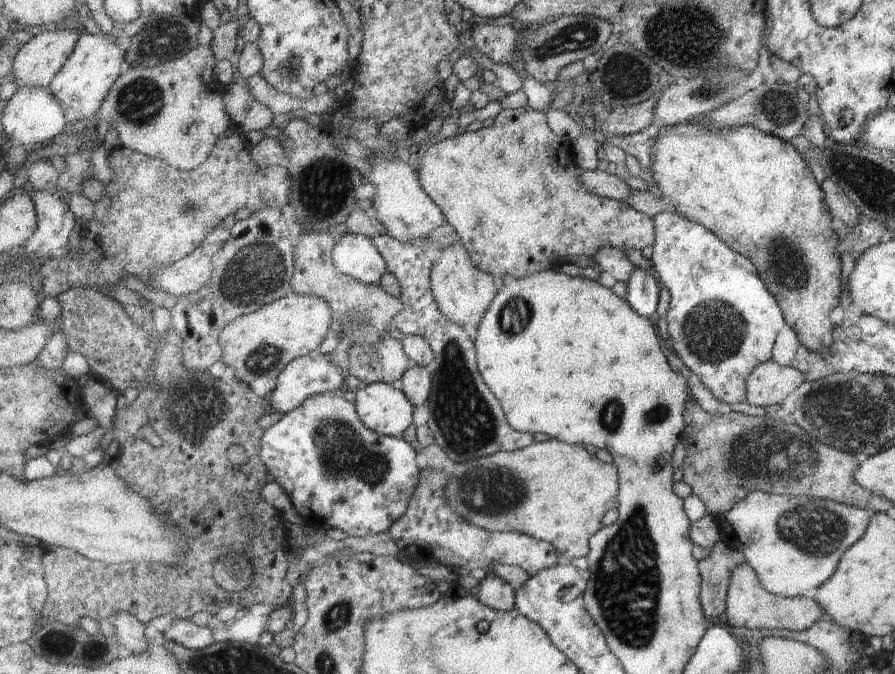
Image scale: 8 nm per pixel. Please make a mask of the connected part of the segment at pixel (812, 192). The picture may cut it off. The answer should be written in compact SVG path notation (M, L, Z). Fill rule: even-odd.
M696 116L692 118L690 122L684 122L684 124L676 124L676 126L667 126L664 130L665 134L659 133L656 144L652 144L651 147L651 159L652 159L652 172L654 172L654 178L660 186L660 190L664 192L669 205L672 209L676 210L682 216L689 218L692 222L701 224L706 227L706 230L713 232L722 242L727 243L735 251L740 254L750 254L750 258L754 258L754 266L758 268L758 274L762 278L762 282L766 282L766 288L770 290L770 294L774 294L774 298L778 298L778 304L782 306L782 312L786 325L788 325L798 337L798 340L802 342L810 352L816 352L816 354L822 354L828 350L828 346L824 346L824 340L826 334L832 334L834 332L834 323L832 319L832 313L837 309L840 304L840 286L842 286L842 262L840 262L840 254L836 250L838 246L838 238L836 238L836 232L832 228L832 222L834 217L831 215L830 209L825 202L825 194L822 192L821 186L816 182L812 171L802 158L801 153L794 147L789 141L784 141L778 136L772 136L772 134L766 134L762 130L758 130L756 126L732 126L732 128L716 128L712 130L710 124L708 128L702 126L703 116ZM802 266L804 266L804 272L806 272L806 282L804 282L804 290L802 290Z

